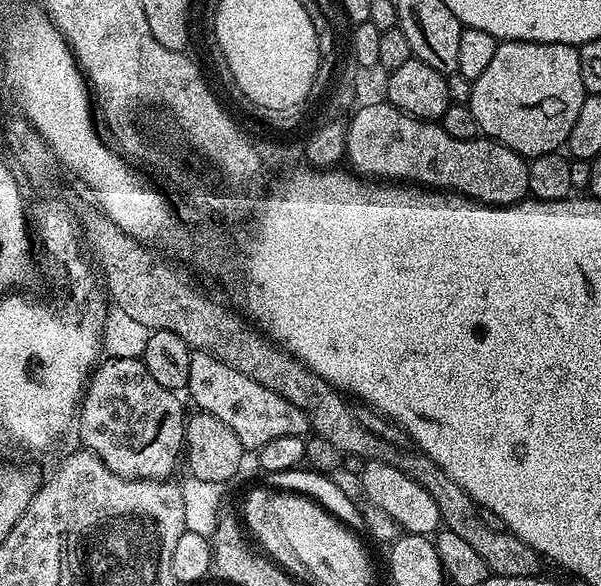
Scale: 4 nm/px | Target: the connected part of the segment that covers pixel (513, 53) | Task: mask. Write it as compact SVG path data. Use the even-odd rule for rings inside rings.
M506 40L497 43L494 50L494 58L490 61L490 66L478 78L472 81L472 93L468 99L467 106L473 112L474 119L479 131L489 140L497 140L500 144L505 144L510 150L517 152L519 156L531 158L541 156L547 152L555 152L563 149L568 143L568 135L574 126L574 118L578 118L578 110L582 110L582 102L585 98L584 87L582 86L582 66L578 66L578 51L570 44L543 44L542 42L526 42L525 40Z

